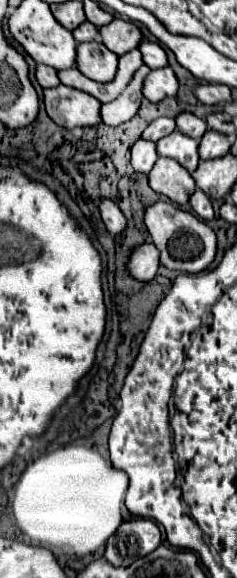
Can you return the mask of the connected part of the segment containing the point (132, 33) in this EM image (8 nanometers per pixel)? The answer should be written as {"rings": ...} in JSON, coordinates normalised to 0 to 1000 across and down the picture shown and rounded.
{"rings":[[[489,31],[464,42],[430,45],[422,59],[430,59],[430,73],[447,76],[447,83],[489,90],[498,97],[582,83],[591,73],[599,73],[591,48],[565,38],[506,35],[506,31]]]}

